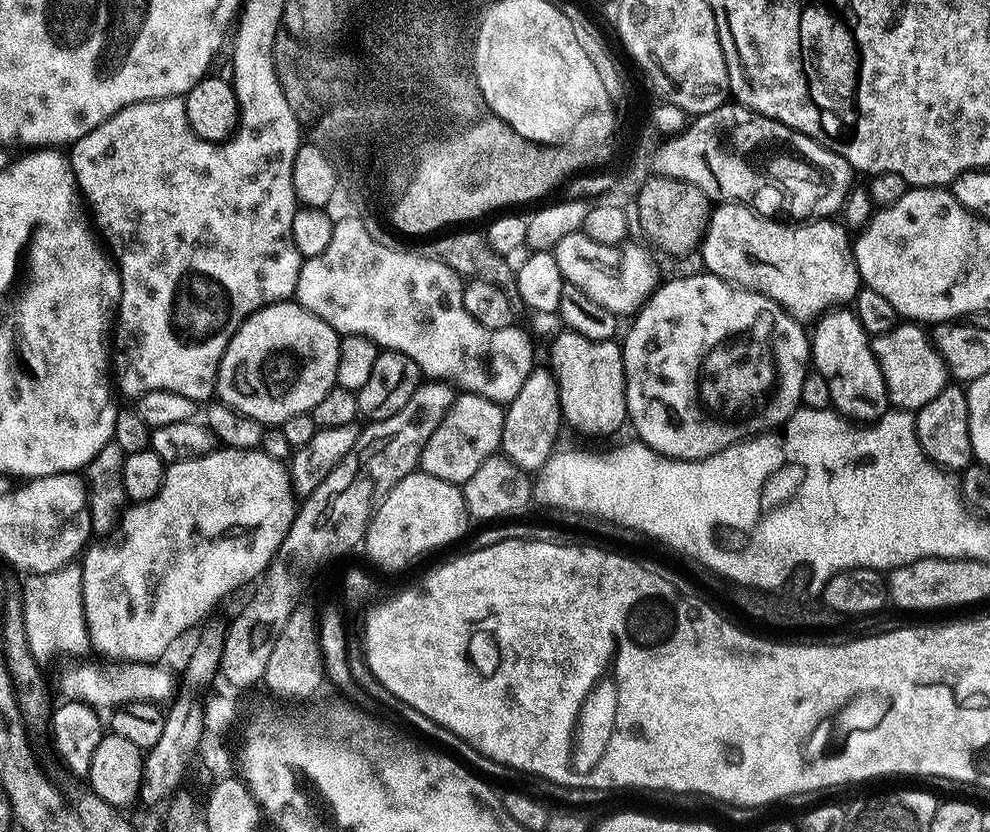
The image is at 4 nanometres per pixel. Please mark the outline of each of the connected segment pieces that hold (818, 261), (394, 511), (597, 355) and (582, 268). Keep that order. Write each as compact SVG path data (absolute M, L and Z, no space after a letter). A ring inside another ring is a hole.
M724 202L719 206L711 209L708 217L708 229L704 232L704 243L702 245L702 253L704 252L704 265L707 271L713 276L721 276L723 280L730 284L737 285L741 288L747 288L749 292L760 292L763 296L769 298L776 304L779 304L788 315L801 322L812 322L824 315L825 312L835 309L837 306L844 306L847 300L852 300L856 296L856 291L861 291L862 281L860 272L856 268L856 258L854 255L853 245L850 243L850 236L843 232L836 224L831 224L833 221L828 218L816 218L811 222L813 224L779 224L776 220L767 220L764 216L755 216L748 209L749 205L744 202Z
M417 470L397 480L380 509L372 513L367 539L372 540L376 548L392 547L400 552L408 544L410 551L424 552L427 548L444 548L454 543L467 530L468 524L470 517L464 505L463 491L442 478Z
M560 330L551 337L552 364L550 371L555 376L557 390L560 392L560 410L563 423L588 436L608 436L628 420L628 407L624 393L624 353L615 339L591 340L571 330Z
M579 230L562 238L554 247L554 255L558 270L569 285L575 286L585 296L590 296L594 303L609 308L611 312L635 314L643 309L645 300L652 295L654 288L648 285L652 280L652 264L647 254L638 245L631 244L623 250L594 244ZM580 256L585 256L585 260L580 260Z

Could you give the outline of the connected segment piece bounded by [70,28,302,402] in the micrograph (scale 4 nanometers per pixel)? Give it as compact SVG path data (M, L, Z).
M252 28L252 40L244 36L244 40L240 40L240 48L232 44L230 52L240 52L240 56L230 56L231 79L240 76L240 95L236 97L236 101L240 104L240 119L230 139L225 142L213 142L203 140L198 134L194 134L186 118L184 96L167 96L161 100L147 100L126 106L121 112L114 114L94 130L90 130L90 134L78 138L70 148L70 163L72 173L76 176L76 186L80 189L80 195L90 209L91 219L103 243L110 249L120 274L118 327L114 332L114 380L119 391L121 388L126 395L132 396L131 398L139 398L144 393L154 390L166 390L174 394L182 394L197 402L211 401L216 390L216 375L220 369L222 354L230 338L242 326L244 319L247 316L253 316L257 310L265 308L267 304L279 304L295 297L296 294L302 257L301 254L292 254L292 250L272 250L272 232L268 230L268 192L264 190L272 188L270 194L274 198L282 198L282 204L280 204L282 218L278 228L286 228L284 222L288 220L284 220L284 214L288 214L290 192L286 194L286 184L284 186L280 184L280 188L276 188L276 194L274 194L274 170L294 170L294 158L302 143L302 137L300 137L302 125L296 120L293 110L290 110L290 105L286 102L286 94L283 93L279 82L277 61L269 58L268 40L260 40L260 28Z

